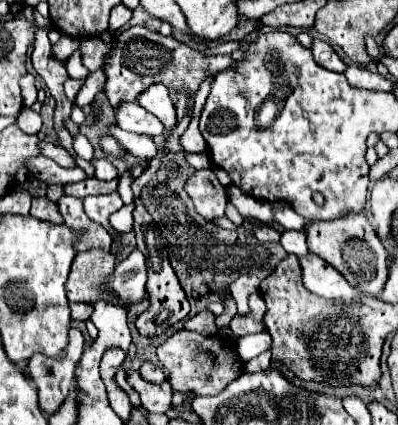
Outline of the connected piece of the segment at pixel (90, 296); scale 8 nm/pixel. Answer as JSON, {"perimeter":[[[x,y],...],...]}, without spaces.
{"perimeter":[[[90,249],[78,253],[72,263],[70,277],[66,281],[66,293],[70,302],[95,303],[105,300],[127,310],[126,305],[120,305],[116,299],[96,291],[96,287],[100,285],[100,277],[112,273],[118,257],[120,251],[102,251],[102,249]]]}

